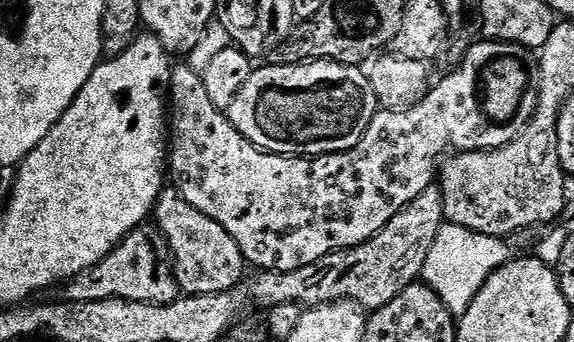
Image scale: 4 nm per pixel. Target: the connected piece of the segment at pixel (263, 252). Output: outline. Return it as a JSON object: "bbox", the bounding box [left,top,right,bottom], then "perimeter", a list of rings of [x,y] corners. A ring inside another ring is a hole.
{"bbox":[166,39,540,273],"perimeter":[[[480,39],[477,45],[469,47],[464,62],[449,77],[442,78],[437,85],[435,82],[418,104],[404,110],[381,108],[374,115],[366,135],[362,135],[359,143],[348,153],[327,153],[325,157],[284,157],[281,153],[265,153],[263,149],[258,149],[254,143],[246,140],[232,126],[227,116],[221,110],[216,109],[214,103],[210,103],[210,95],[206,95],[203,76],[195,73],[186,63],[176,63],[172,66],[166,98],[167,104],[170,106],[170,181],[180,197],[186,199],[186,203],[190,203],[190,207],[202,211],[202,215],[214,219],[214,223],[218,223],[226,231],[230,231],[234,243],[238,243],[244,260],[249,266],[257,265],[255,267],[257,270],[270,273],[298,271],[298,267],[318,263],[318,259],[322,259],[326,255],[337,253],[339,249],[352,249],[356,245],[366,243],[374,235],[378,235],[378,231],[382,231],[382,227],[386,227],[386,223],[390,223],[390,219],[394,219],[394,215],[398,215],[398,211],[402,211],[402,207],[414,203],[414,199],[418,199],[419,193],[426,191],[426,187],[430,187],[437,180],[438,162],[445,156],[444,148],[452,149],[448,151],[472,153],[475,149],[501,149],[503,145],[509,145],[530,123],[530,119],[538,107],[539,94],[540,66],[533,50],[509,41]]]}

